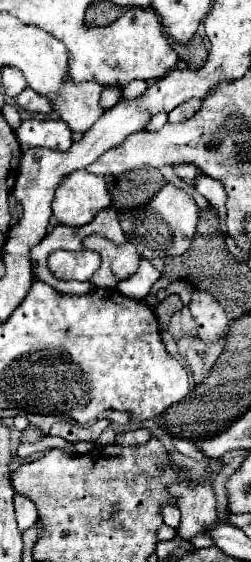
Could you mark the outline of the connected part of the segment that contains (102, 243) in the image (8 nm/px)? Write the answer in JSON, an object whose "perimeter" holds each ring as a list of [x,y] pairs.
{"perimeter":[[[91,235],[87,237],[87,241],[83,241],[83,247],[99,251],[101,255],[101,267],[91,277],[91,281],[97,285],[97,288],[115,289],[119,281],[129,279],[137,271],[141,261],[133,243],[115,247],[115,245],[109,245],[105,237]]]}

